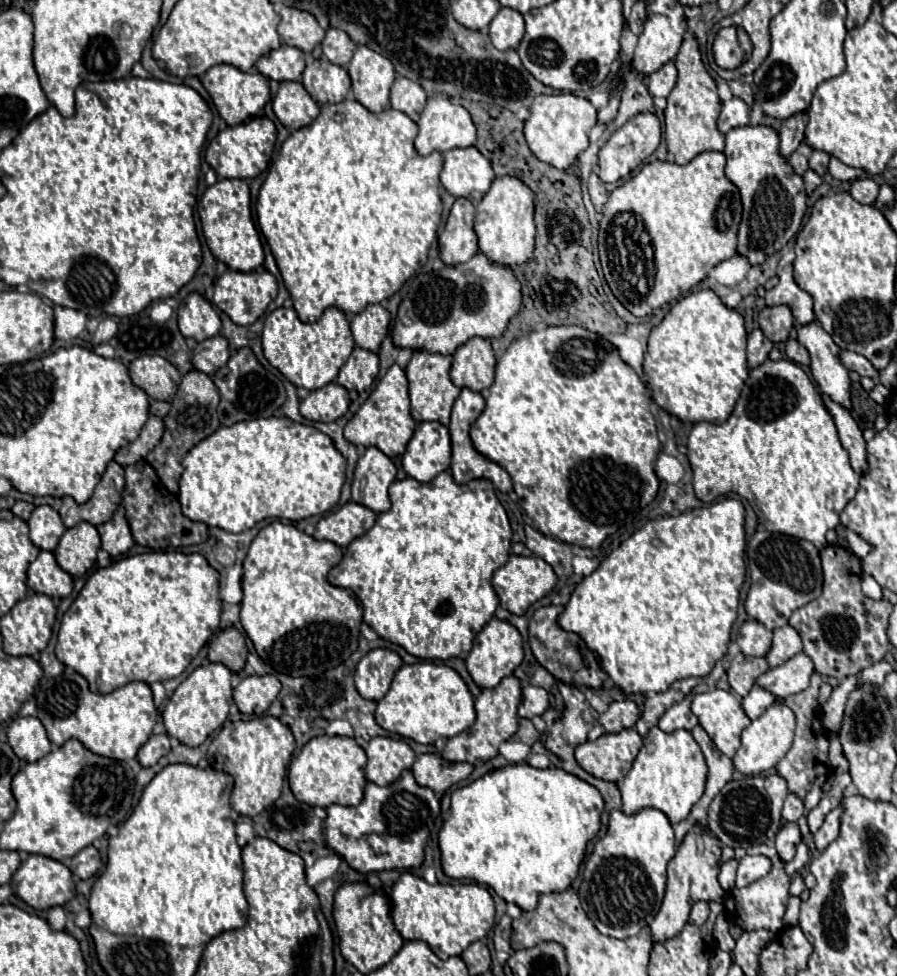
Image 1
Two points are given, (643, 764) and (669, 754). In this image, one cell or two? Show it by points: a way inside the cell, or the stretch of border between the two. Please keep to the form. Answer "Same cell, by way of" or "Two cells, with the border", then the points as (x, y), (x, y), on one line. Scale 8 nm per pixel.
Same cell, by way of (656, 761)

